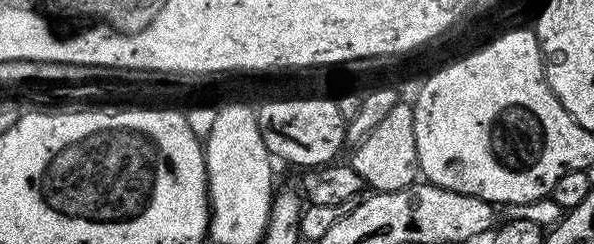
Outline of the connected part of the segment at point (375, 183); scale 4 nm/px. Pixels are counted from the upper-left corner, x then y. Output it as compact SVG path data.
M398 101L391 113L387 113L387 117L383 117L383 121L379 121L379 125L375 125L375 129L371 129L371 133L367 133L367 137L352 150L351 162L355 173L359 173L368 186L370 183L374 192L398 191L418 182L415 117L412 106L408 102Z

